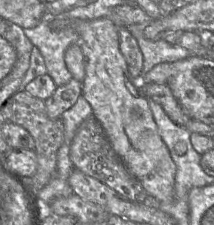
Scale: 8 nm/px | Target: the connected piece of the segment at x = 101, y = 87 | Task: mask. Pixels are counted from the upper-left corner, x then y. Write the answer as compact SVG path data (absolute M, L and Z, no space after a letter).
M108 18L95 20L54 20L53 30L72 30L79 36L84 55L85 79L82 96L100 122L114 152L128 172L143 186L148 196L159 203L170 203L174 198L176 166L162 140L147 98L140 92L140 83L133 80L119 48L119 29Z

